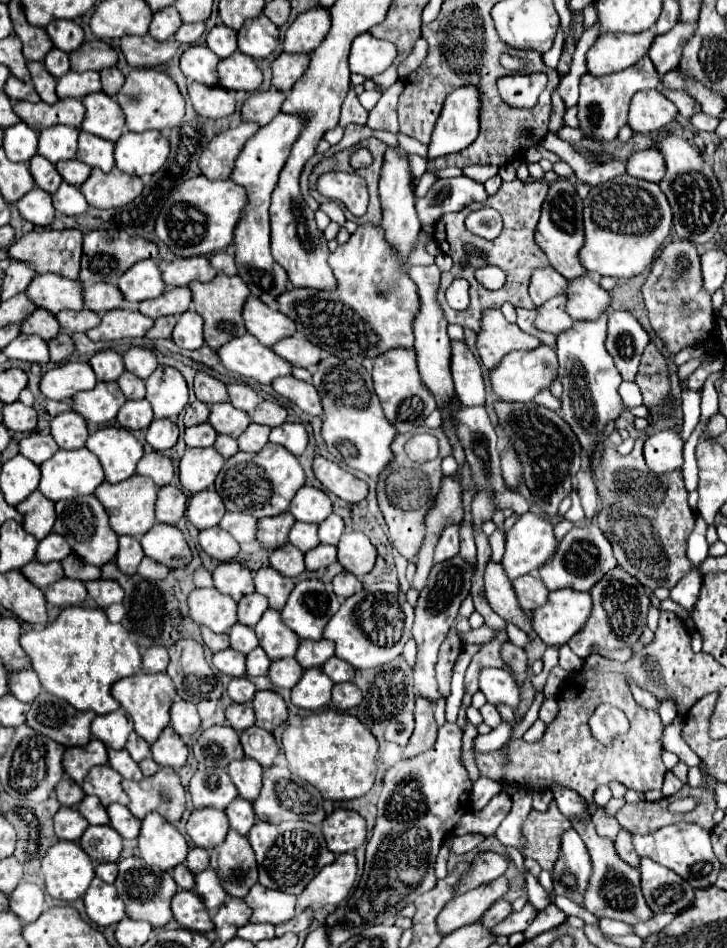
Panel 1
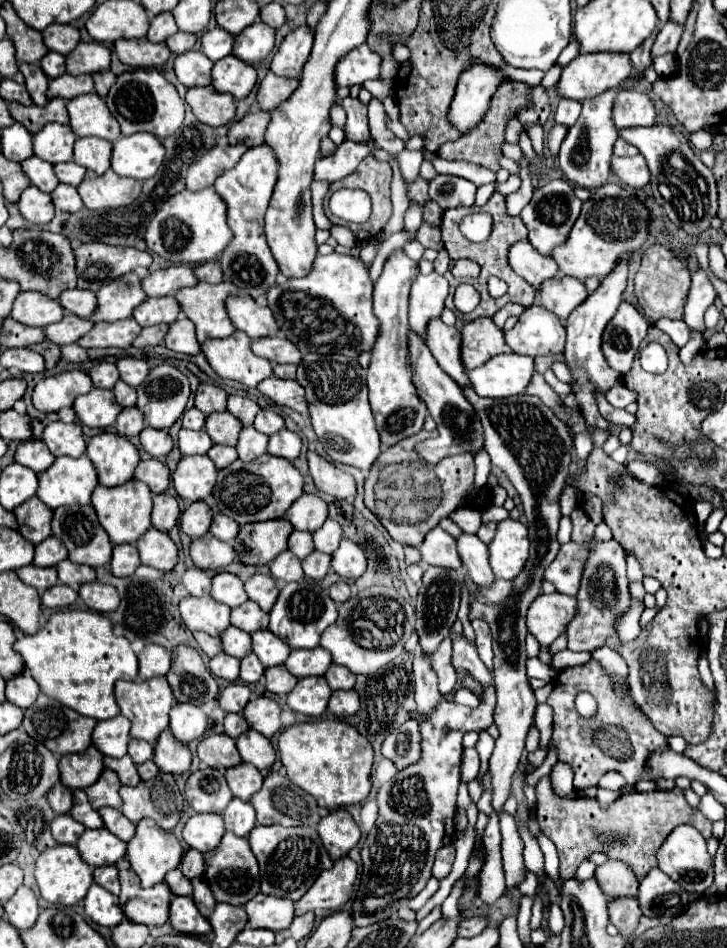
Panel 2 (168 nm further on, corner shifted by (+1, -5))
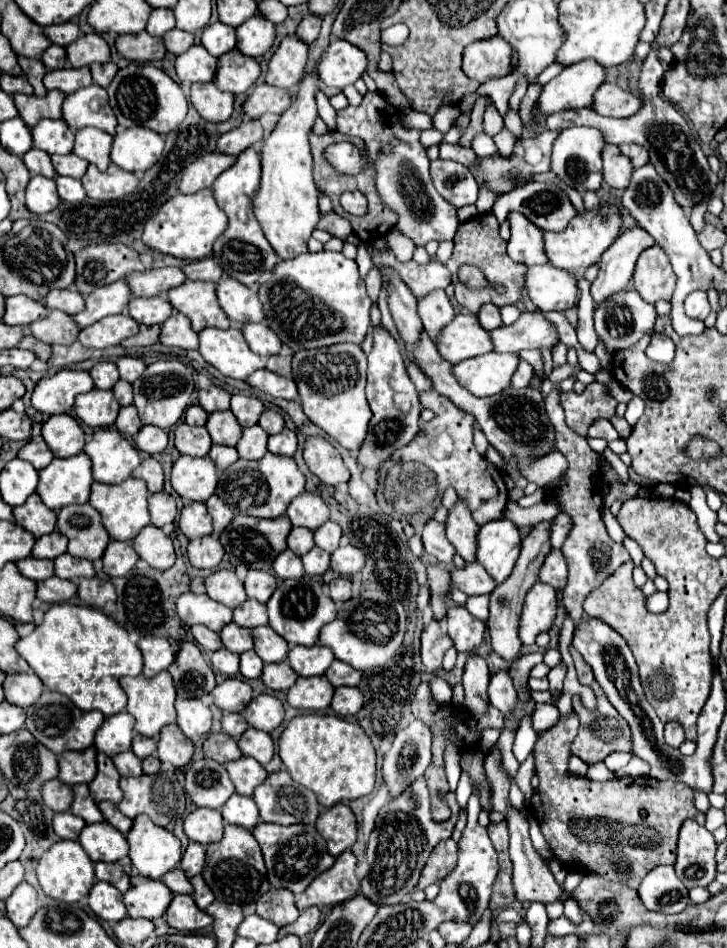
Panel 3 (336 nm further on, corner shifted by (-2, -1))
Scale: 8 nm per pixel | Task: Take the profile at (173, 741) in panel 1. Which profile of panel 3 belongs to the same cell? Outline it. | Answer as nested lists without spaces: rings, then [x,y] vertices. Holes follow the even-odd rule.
[[[169,724],[161,730],[161,738],[157,744],[157,756],[161,762],[169,762],[175,768],[183,768],[191,762],[193,742],[181,732],[177,724]]]

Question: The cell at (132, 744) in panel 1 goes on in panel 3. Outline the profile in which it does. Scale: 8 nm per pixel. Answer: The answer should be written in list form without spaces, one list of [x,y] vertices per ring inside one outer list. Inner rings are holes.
[[[135,734],[133,736],[133,746],[131,750],[137,754],[137,758],[147,758],[151,756],[155,750],[157,750],[157,740],[155,738],[147,738],[147,736],[141,736],[141,734]]]

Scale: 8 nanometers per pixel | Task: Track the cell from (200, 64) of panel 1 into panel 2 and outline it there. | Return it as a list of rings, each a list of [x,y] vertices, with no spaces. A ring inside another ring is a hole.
[[[190,50],[176,58],[174,72],[176,72],[178,80],[188,88],[210,86],[212,84],[212,74],[210,74],[212,66],[214,66],[214,62],[210,58],[206,58],[202,52]]]

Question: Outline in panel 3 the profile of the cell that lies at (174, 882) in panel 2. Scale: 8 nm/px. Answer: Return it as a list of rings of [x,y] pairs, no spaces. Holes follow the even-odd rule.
[[[173,868],[169,870],[165,876],[163,876],[163,882],[167,884],[167,888],[175,894],[193,894],[193,886],[191,882],[187,880],[187,876],[179,870],[179,868]]]

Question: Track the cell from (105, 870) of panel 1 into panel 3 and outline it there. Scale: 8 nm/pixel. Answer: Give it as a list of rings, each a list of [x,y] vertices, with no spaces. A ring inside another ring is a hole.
[[[97,862],[95,864],[95,876],[97,876],[97,880],[113,884],[123,894],[129,888],[129,876],[125,874],[125,870],[123,870],[123,866],[119,862],[111,862],[111,864]]]

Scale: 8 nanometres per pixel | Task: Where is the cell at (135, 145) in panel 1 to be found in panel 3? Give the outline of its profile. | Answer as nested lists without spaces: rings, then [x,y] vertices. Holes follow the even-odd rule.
[[[133,126],[113,136],[111,162],[127,172],[145,172],[161,158],[161,152],[163,138],[157,132]]]

